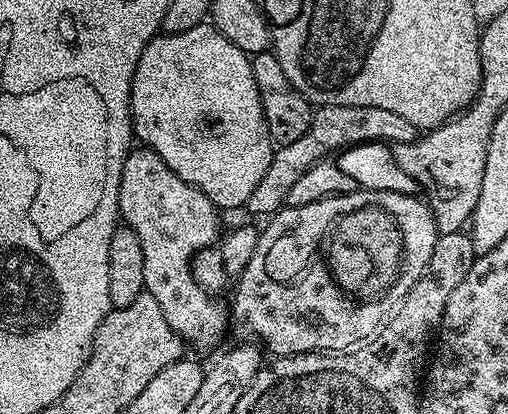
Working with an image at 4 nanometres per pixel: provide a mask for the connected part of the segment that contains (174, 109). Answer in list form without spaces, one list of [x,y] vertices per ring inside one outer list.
[[[207,21],[185,33],[160,33],[145,45],[131,82],[131,130],[146,150],[157,153],[181,181],[201,189],[219,209],[247,204],[273,154],[251,60]]]

